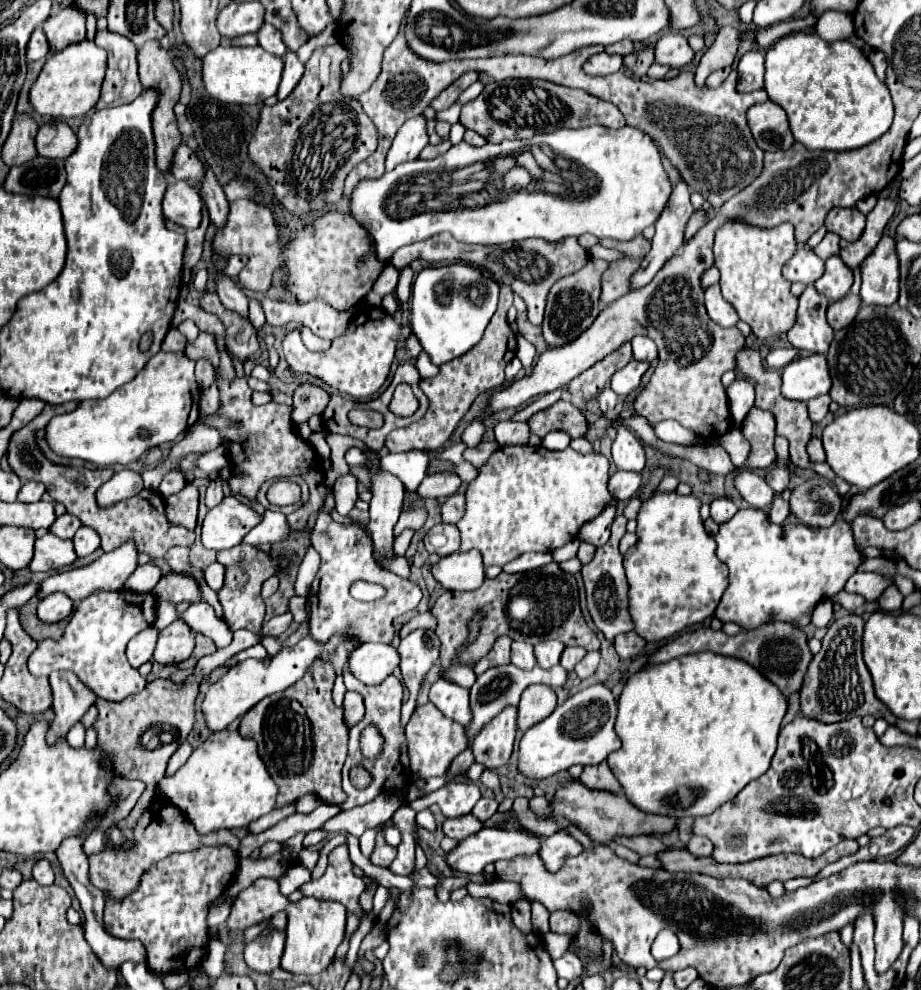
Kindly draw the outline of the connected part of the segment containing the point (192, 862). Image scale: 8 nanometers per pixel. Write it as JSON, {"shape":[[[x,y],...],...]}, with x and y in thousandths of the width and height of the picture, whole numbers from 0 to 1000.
{"shape":[[[248,854],[217,856],[206,862],[187,862],[167,872],[150,896],[132,910],[115,910],[113,938],[128,948],[150,948],[159,957],[159,973],[172,983],[208,981],[219,975],[226,961],[226,918],[230,904],[239,904],[256,886],[258,862]]]}

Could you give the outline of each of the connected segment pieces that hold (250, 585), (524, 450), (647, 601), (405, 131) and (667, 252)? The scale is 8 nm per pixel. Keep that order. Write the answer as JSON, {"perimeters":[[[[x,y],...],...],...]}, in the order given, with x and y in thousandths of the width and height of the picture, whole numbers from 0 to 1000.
{"perimeters":[[[[256,551],[252,555],[239,557],[237,569],[245,573],[245,587],[243,593],[237,597],[243,615],[243,627],[252,637],[269,635],[274,639],[282,639],[287,627],[287,607],[282,603],[282,595],[291,583],[304,581],[306,567],[298,565],[293,559],[280,557],[276,551]]],[[[547,449],[532,460],[532,464],[519,472],[517,484],[508,488],[504,522],[495,528],[502,551],[499,557],[519,555],[526,563],[526,571],[547,573],[552,567],[573,557],[602,557],[621,546],[630,532],[649,522],[654,514],[664,506],[660,496],[660,464],[654,458],[625,458],[623,454],[597,456],[593,452],[578,449]]],[[[712,498],[708,504],[697,508],[693,516],[693,548],[680,557],[678,575],[682,583],[682,607],[688,637],[704,649],[721,649],[740,635],[762,629],[777,617],[786,595],[790,593],[790,573],[777,563],[777,546],[764,536],[760,522],[760,504],[754,500]]],[[[452,116],[443,120],[434,132],[428,138],[428,144],[419,159],[419,171],[426,173],[432,165],[447,163],[454,159],[454,155],[465,146],[465,134],[463,134],[463,118]]],[[[736,183],[721,209],[721,215],[712,223],[712,237],[708,241],[708,252],[695,266],[695,270],[684,280],[684,294],[691,294],[708,284],[712,274],[740,249],[743,229],[754,209],[749,207],[749,189],[745,183]]]]}

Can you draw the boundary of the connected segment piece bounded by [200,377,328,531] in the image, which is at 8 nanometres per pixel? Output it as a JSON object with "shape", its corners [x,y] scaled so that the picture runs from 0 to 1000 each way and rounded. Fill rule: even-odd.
{"shape":[[[254,383],[254,385],[235,385],[239,393],[239,413],[235,419],[228,421],[217,421],[217,425],[226,431],[232,431],[239,435],[241,449],[245,452],[248,464],[252,468],[254,480],[248,484],[248,492],[255,499],[261,499],[273,505],[278,504],[282,490],[291,484],[304,484],[313,480],[326,480],[337,492],[337,506],[313,520],[313,530],[317,536],[330,536],[334,530],[334,522],[345,516],[354,502],[356,502],[356,492],[352,488],[352,470],[347,460],[341,456],[337,447],[332,447],[319,425],[317,425],[317,413],[315,409],[300,409],[293,407],[289,411],[276,411],[271,405],[274,393],[269,391],[267,383]]]}

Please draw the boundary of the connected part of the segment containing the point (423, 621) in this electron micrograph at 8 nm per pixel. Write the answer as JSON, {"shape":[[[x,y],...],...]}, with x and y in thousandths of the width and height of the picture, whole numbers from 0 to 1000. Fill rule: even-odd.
{"shape":[[[463,617],[463,619],[456,619],[452,623],[447,623],[434,637],[434,643],[441,643],[445,637],[454,635],[454,633],[465,633],[465,635],[471,635],[473,633],[473,623],[469,621],[469,617]]]}

